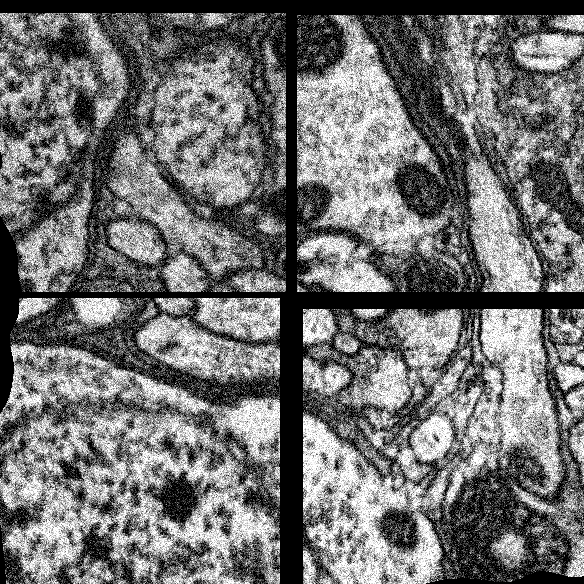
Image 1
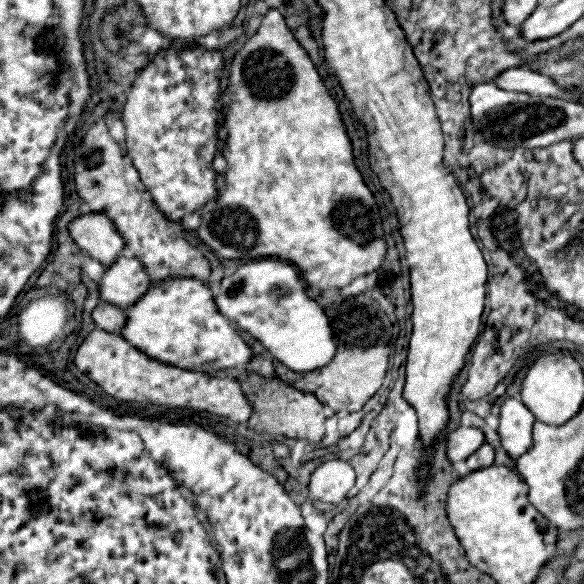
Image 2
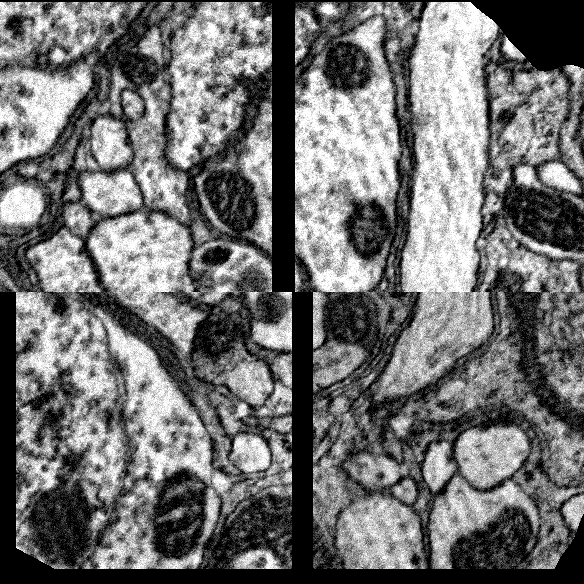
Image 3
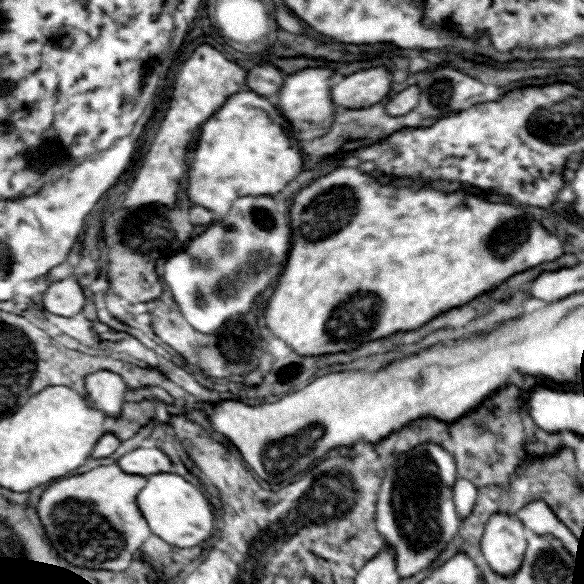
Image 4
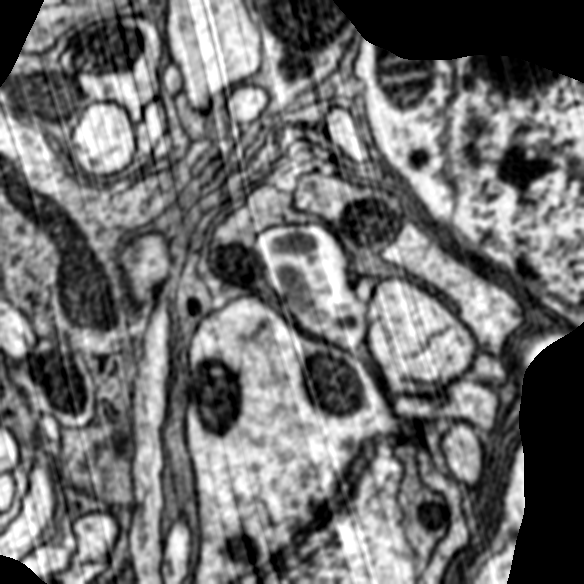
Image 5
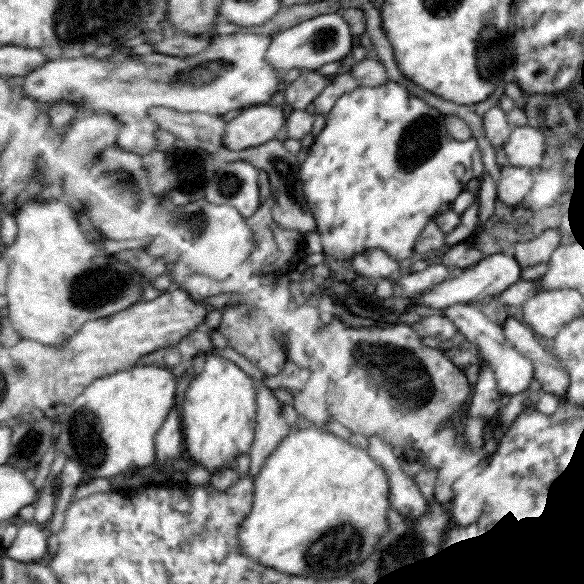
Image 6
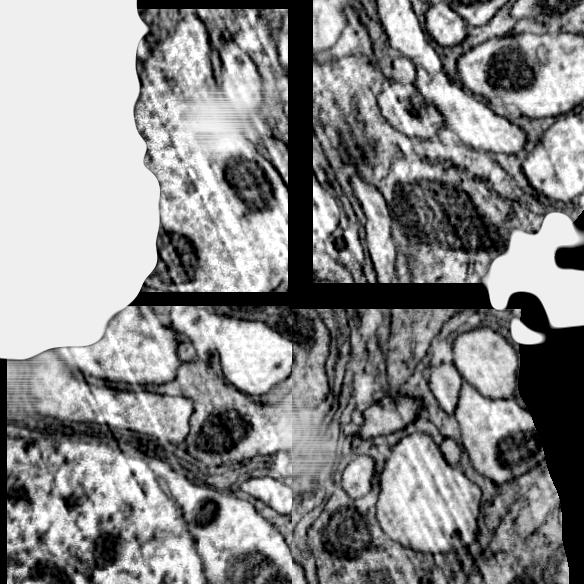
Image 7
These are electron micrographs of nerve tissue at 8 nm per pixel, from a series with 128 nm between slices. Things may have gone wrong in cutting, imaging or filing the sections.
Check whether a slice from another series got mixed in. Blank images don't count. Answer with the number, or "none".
6

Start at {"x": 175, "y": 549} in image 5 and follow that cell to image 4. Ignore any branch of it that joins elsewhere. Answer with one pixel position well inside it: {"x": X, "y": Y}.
{"x": 560, "y": 283}

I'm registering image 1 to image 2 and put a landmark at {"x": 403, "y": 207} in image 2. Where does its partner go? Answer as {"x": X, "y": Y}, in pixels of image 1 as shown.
{"x": 448, "y": 161}

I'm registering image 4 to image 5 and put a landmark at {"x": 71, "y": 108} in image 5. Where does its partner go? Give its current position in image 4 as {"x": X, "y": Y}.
{"x": 162, "y": 549}

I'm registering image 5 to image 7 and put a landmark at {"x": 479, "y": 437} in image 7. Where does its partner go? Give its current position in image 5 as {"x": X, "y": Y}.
{"x": 140, "y": 84}

